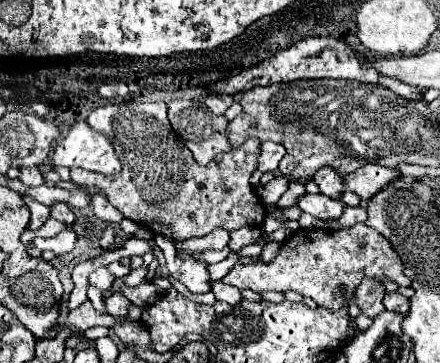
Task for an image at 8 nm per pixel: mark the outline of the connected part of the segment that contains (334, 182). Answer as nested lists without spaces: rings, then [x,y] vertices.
[[[321,167],[313,175],[313,181],[319,185],[321,193],[327,195],[327,197],[339,199],[339,201],[343,201],[345,205],[351,205],[351,207],[357,207],[361,203],[361,199],[355,193],[351,193],[351,189],[347,189],[343,185],[341,175],[335,169],[331,169],[331,167]]]

